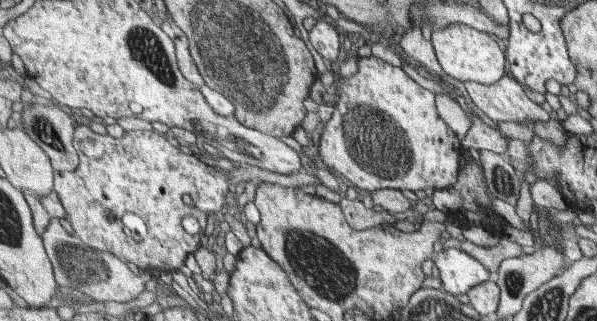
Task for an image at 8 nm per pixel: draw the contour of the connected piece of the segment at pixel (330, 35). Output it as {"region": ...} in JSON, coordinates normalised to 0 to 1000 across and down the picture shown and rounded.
{"region":[[[553,59],[538,62],[531,87],[519,93],[518,121],[529,159],[554,209],[571,168],[571,112],[564,100],[563,75]]]}

